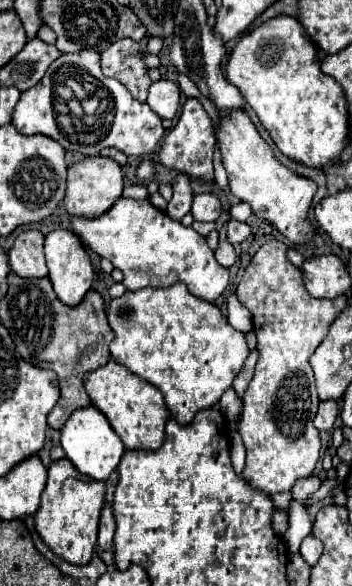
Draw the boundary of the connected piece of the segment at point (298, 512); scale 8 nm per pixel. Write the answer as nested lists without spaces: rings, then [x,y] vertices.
[[[292,502],[290,504],[290,526],[284,534],[284,540],[290,548],[290,554],[296,554],[300,550],[300,544],[302,540],[312,532],[312,522],[310,522],[310,516],[306,512],[306,506],[298,504],[298,502]]]

